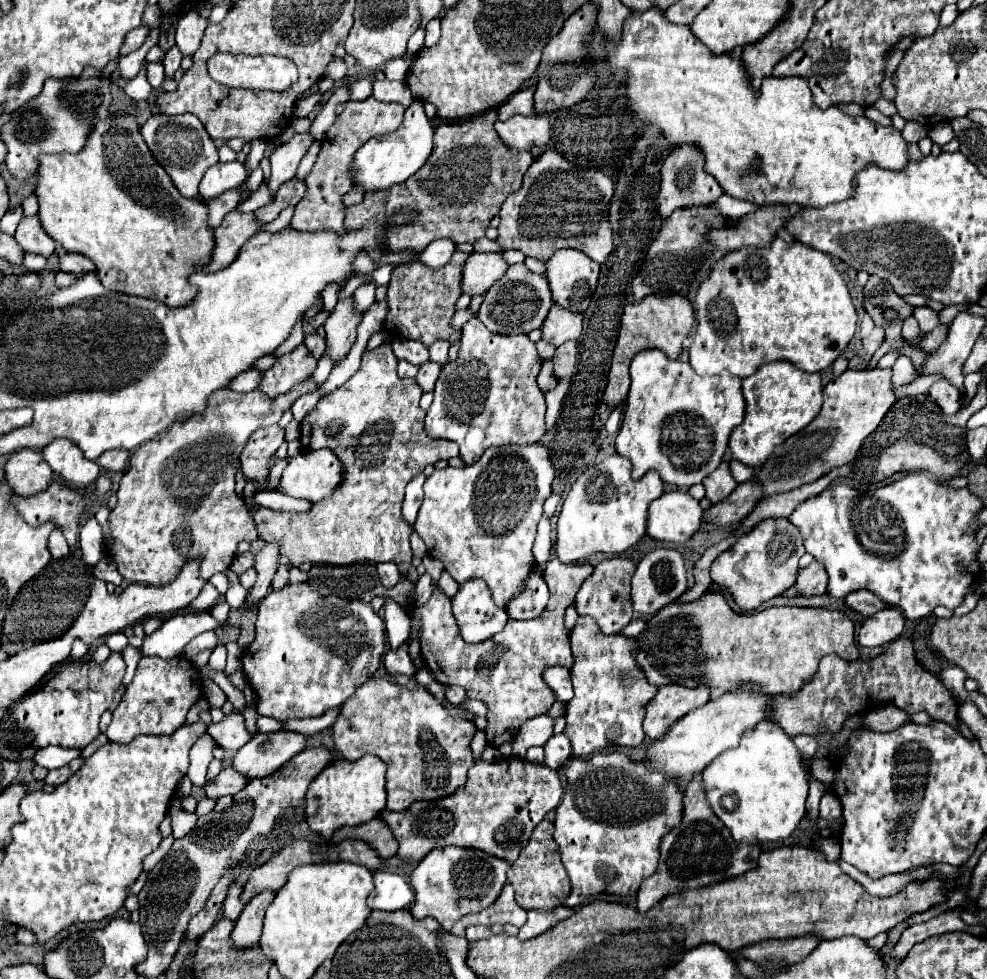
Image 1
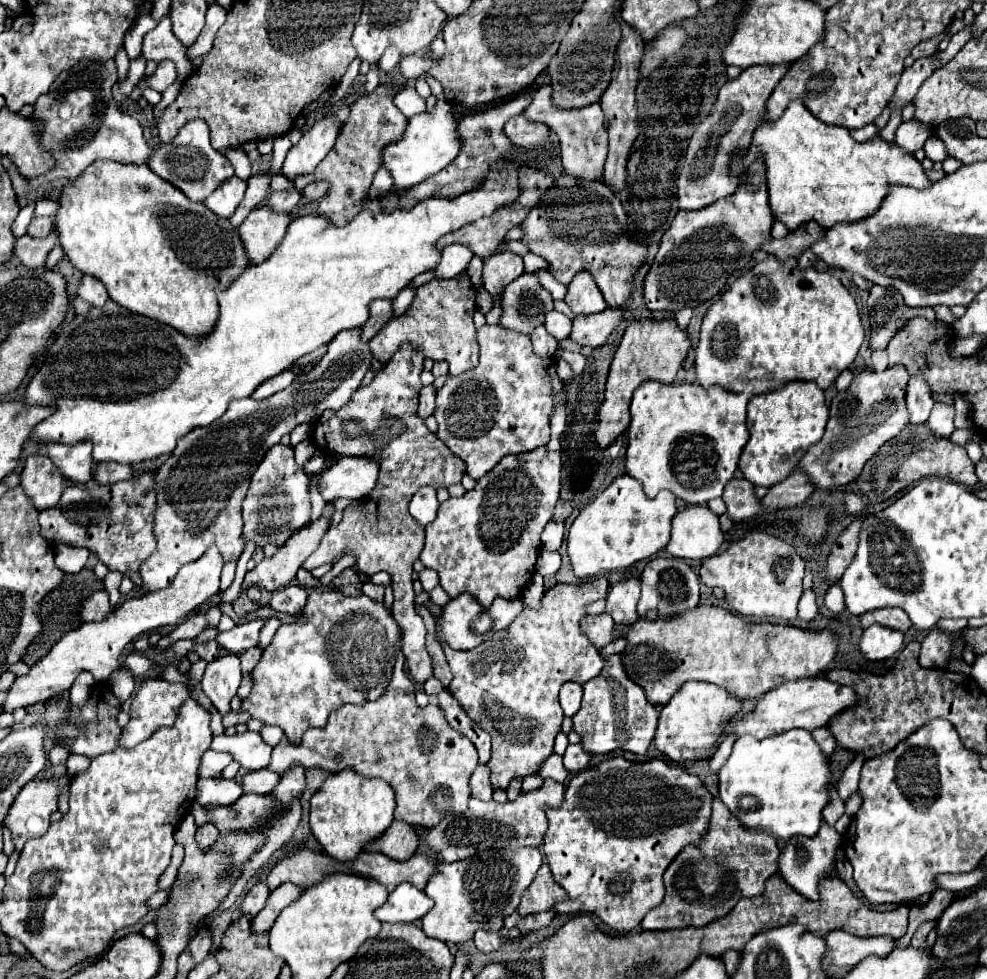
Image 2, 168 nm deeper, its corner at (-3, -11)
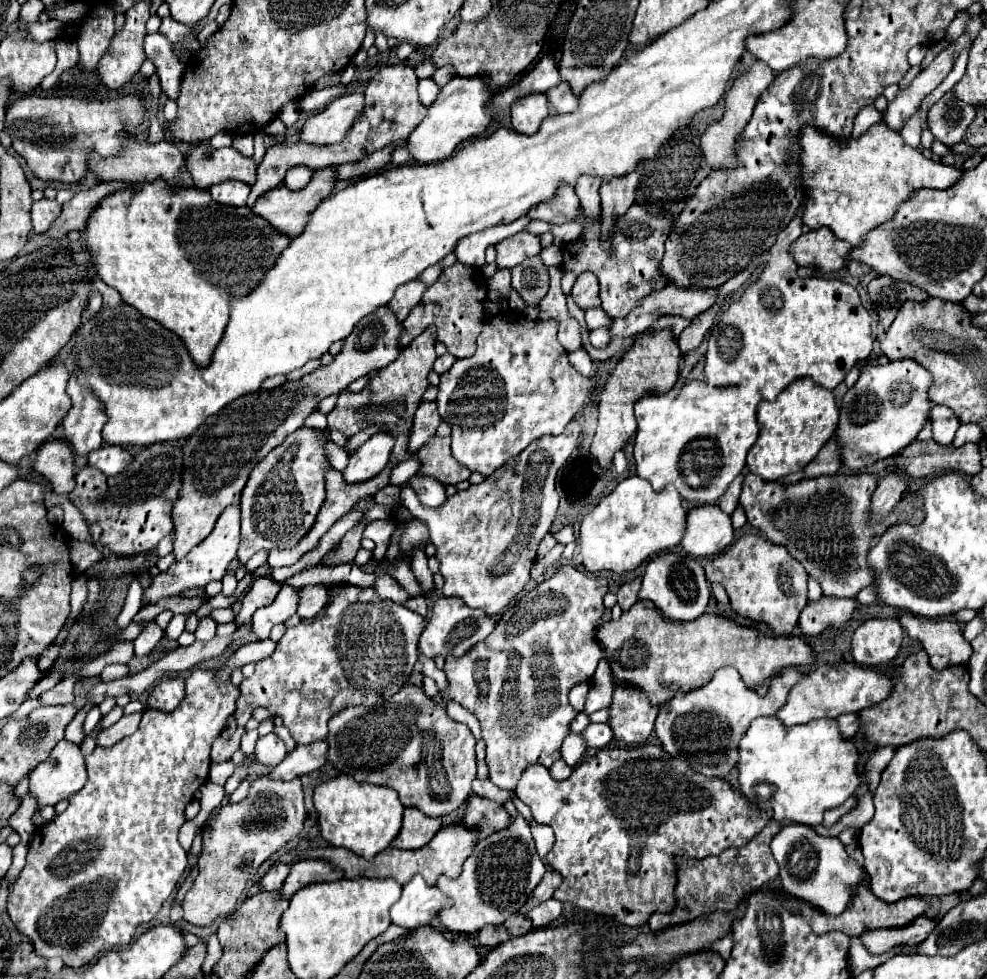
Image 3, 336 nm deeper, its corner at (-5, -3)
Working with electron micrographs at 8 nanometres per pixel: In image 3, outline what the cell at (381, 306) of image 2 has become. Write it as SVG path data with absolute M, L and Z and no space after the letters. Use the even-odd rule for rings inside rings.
M418 279L414 283L406 283L406 285L398 287L394 299L388 303L390 309L396 313L398 321L404 321L408 317L412 307L420 303L424 291L426 291L426 285L422 281L418 281Z

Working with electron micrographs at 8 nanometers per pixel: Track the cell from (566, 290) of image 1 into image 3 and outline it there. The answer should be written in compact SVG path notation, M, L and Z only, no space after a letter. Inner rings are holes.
M590 273L578 275L578 279L576 279L576 283L574 283L570 295L572 295L572 299L574 299L582 309L600 307L598 279L594 279L594 275L590 275Z

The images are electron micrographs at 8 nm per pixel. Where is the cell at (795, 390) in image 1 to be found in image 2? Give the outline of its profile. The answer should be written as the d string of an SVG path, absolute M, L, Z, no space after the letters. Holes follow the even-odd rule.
M788 381L786 387L754 395L748 403L750 439L740 455L740 471L752 485L772 487L786 479L808 447L822 439L828 421L828 405L824 391L816 383Z

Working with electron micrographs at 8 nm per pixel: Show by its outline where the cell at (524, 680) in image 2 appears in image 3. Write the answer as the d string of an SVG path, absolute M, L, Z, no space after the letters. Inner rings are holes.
M562 565L550 579L510 605L496 623L494 631L472 651L460 659L446 657L444 673L448 687L444 701L456 701L476 715L486 743L490 781L500 789L514 791L526 767L534 763L552 767L552 763L560 759L562 741L570 733L570 723L576 717L576 711L568 703L570 687L592 681L598 661L604 655L602 647L594 641L594 631L604 613L602 597L606 591L608 581L604 577L588 577L574 565Z

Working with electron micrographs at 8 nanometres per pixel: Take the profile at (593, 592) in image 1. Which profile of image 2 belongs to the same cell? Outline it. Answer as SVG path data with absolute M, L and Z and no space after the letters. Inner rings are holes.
M640 579L618 581L608 589L606 613L612 615L614 623L620 627L630 627L636 623L636 603L640 597Z

